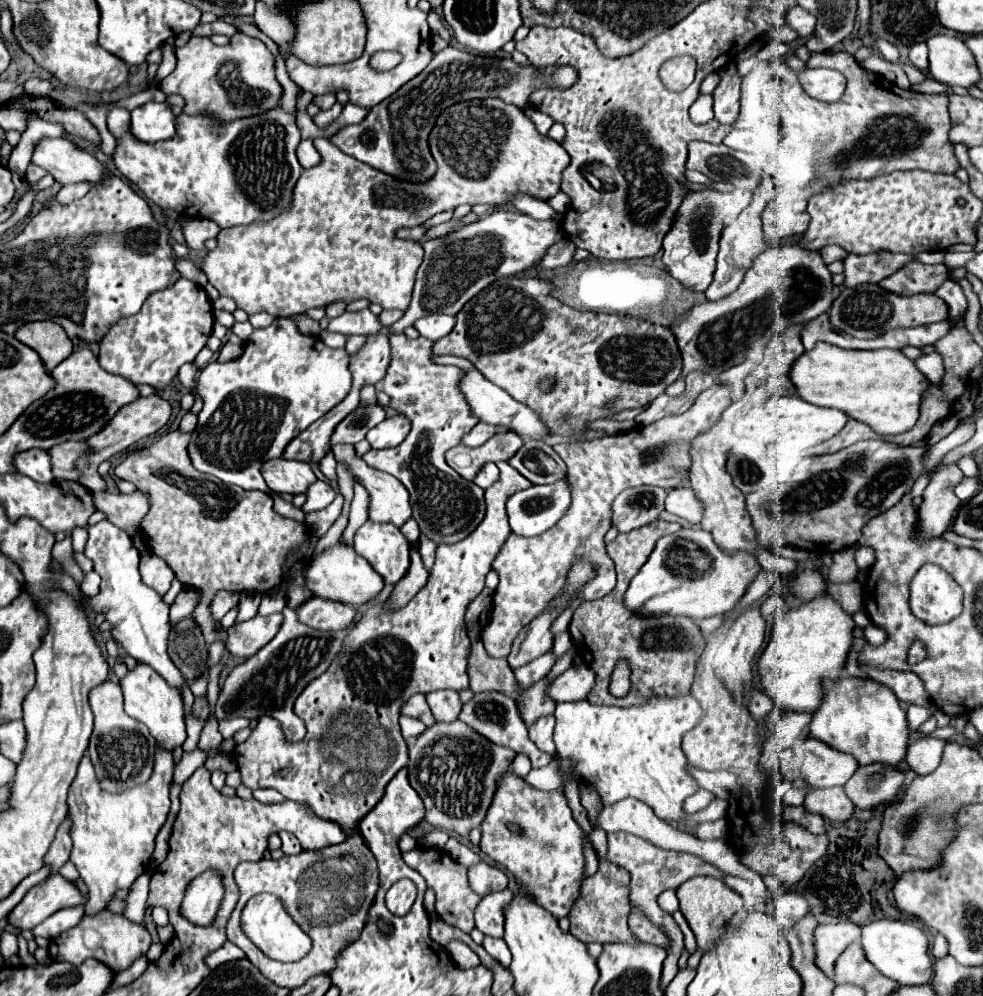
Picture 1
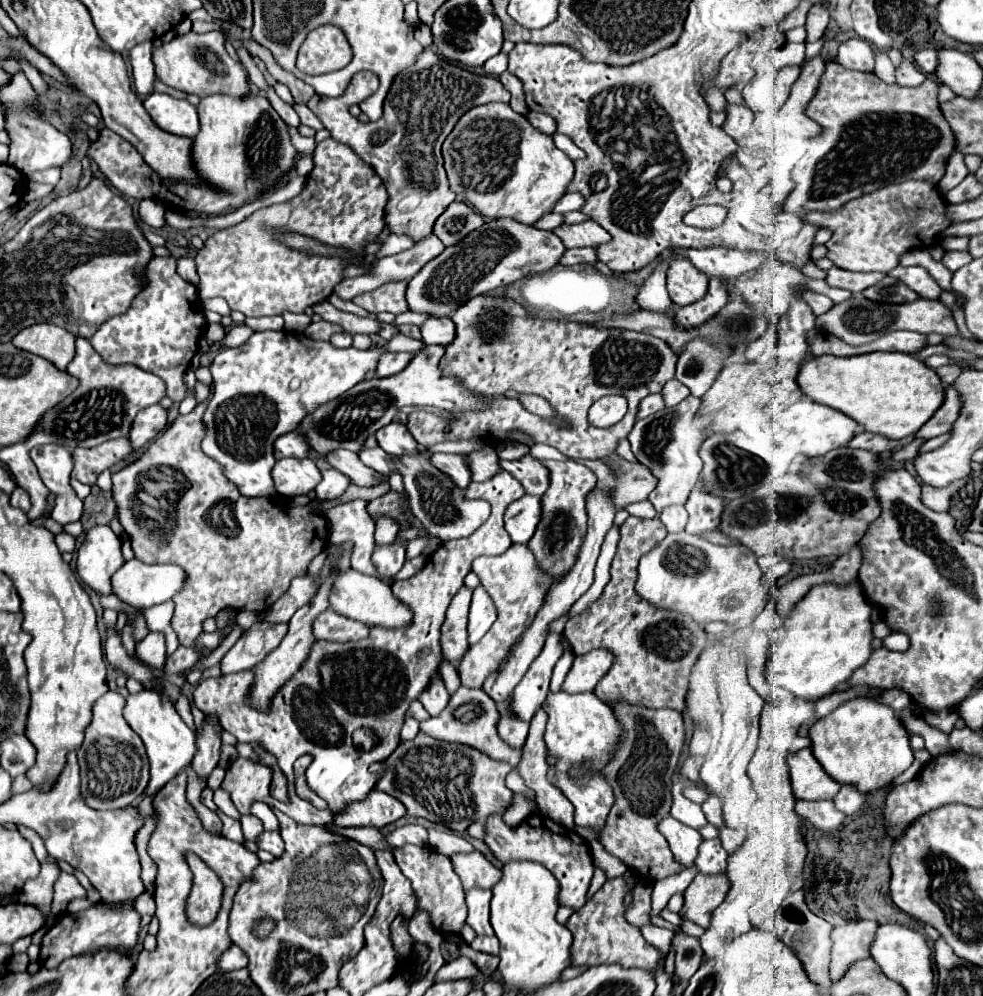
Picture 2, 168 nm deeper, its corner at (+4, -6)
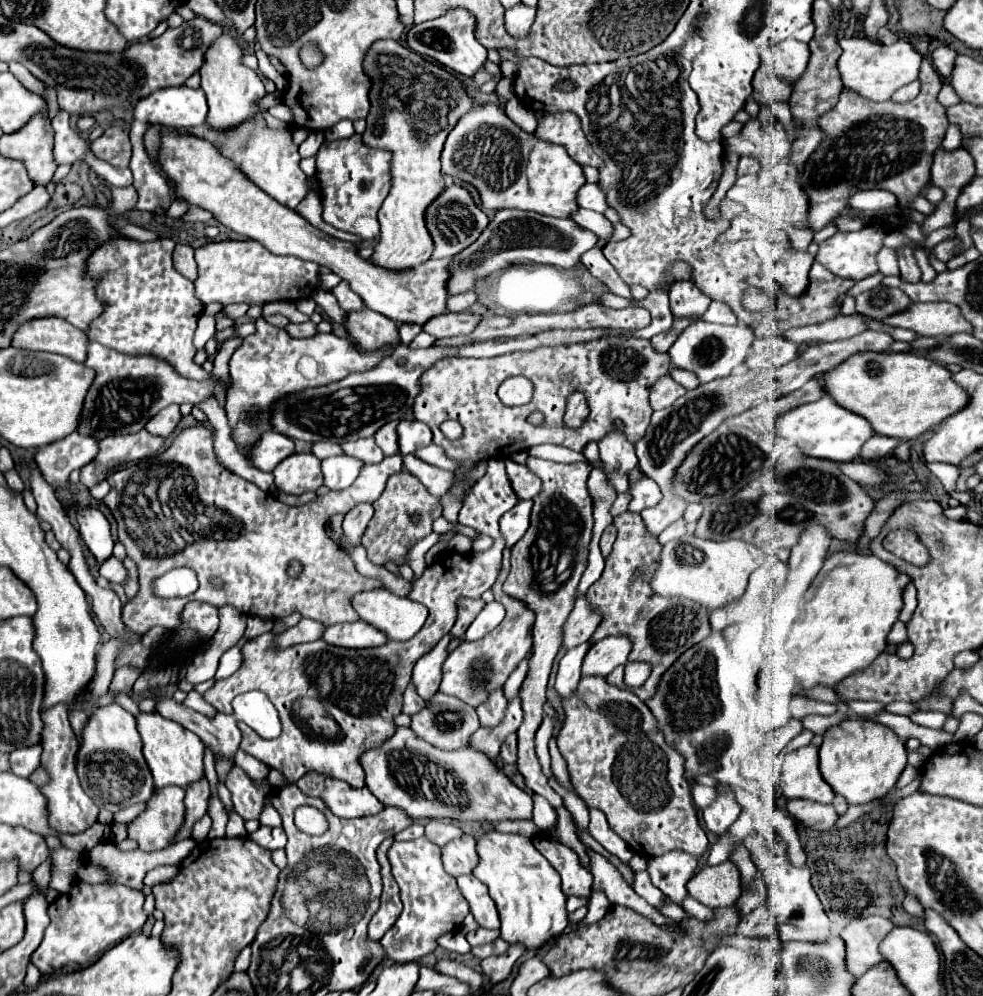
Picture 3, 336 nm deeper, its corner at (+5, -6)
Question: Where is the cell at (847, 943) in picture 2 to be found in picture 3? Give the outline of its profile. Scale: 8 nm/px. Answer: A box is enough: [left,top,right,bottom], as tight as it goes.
[841,916,893,978]

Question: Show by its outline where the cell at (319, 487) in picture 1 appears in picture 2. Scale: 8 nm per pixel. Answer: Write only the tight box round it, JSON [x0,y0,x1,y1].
[314,468,350,500]

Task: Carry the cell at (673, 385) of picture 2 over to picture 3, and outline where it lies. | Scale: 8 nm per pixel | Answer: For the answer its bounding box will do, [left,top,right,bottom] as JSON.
[669,366,699,390]

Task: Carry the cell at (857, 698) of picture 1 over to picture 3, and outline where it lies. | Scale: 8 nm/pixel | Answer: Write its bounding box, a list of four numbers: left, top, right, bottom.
[819,720,907,804]

